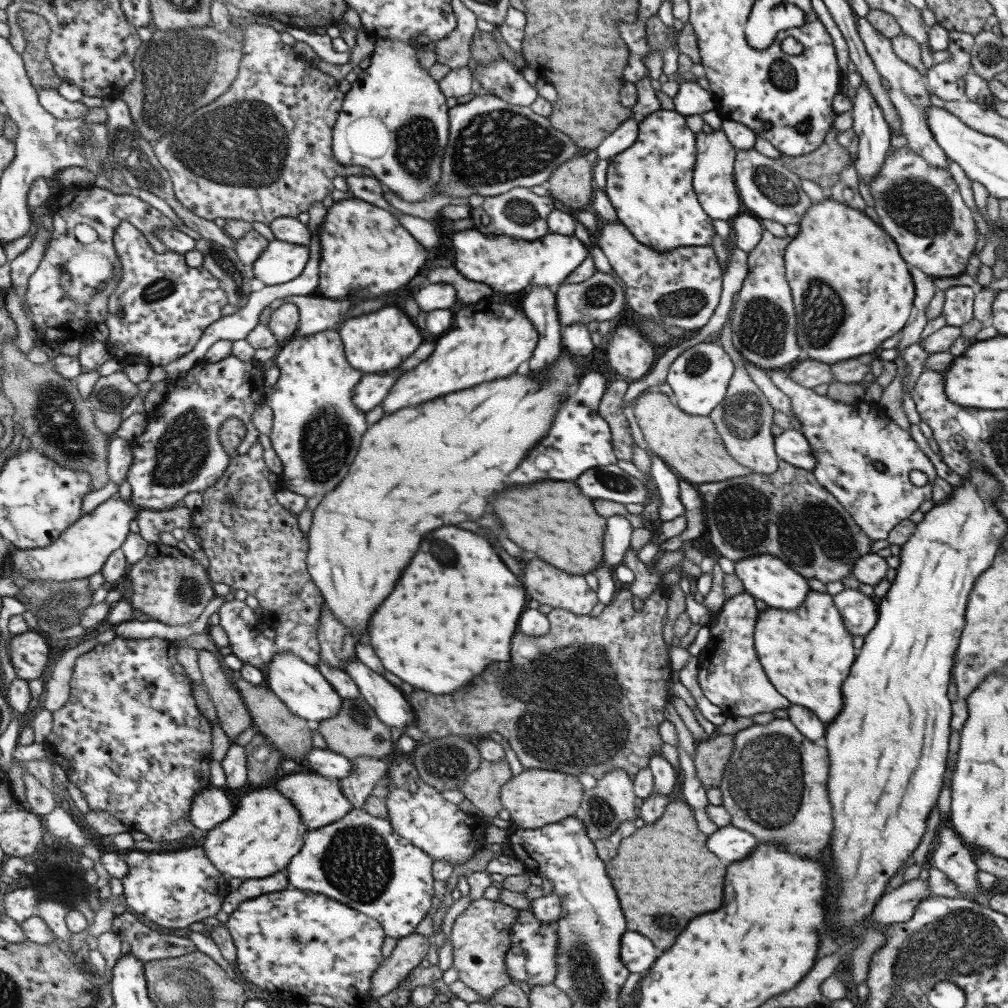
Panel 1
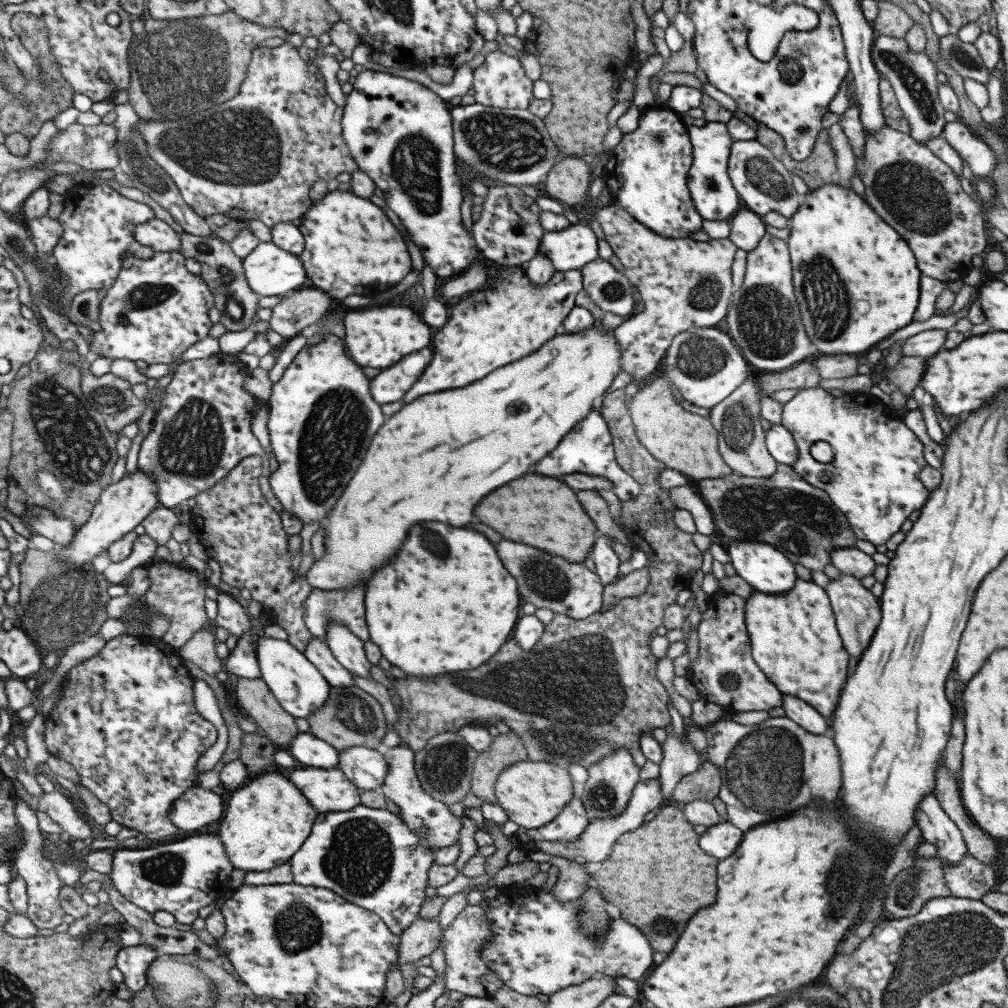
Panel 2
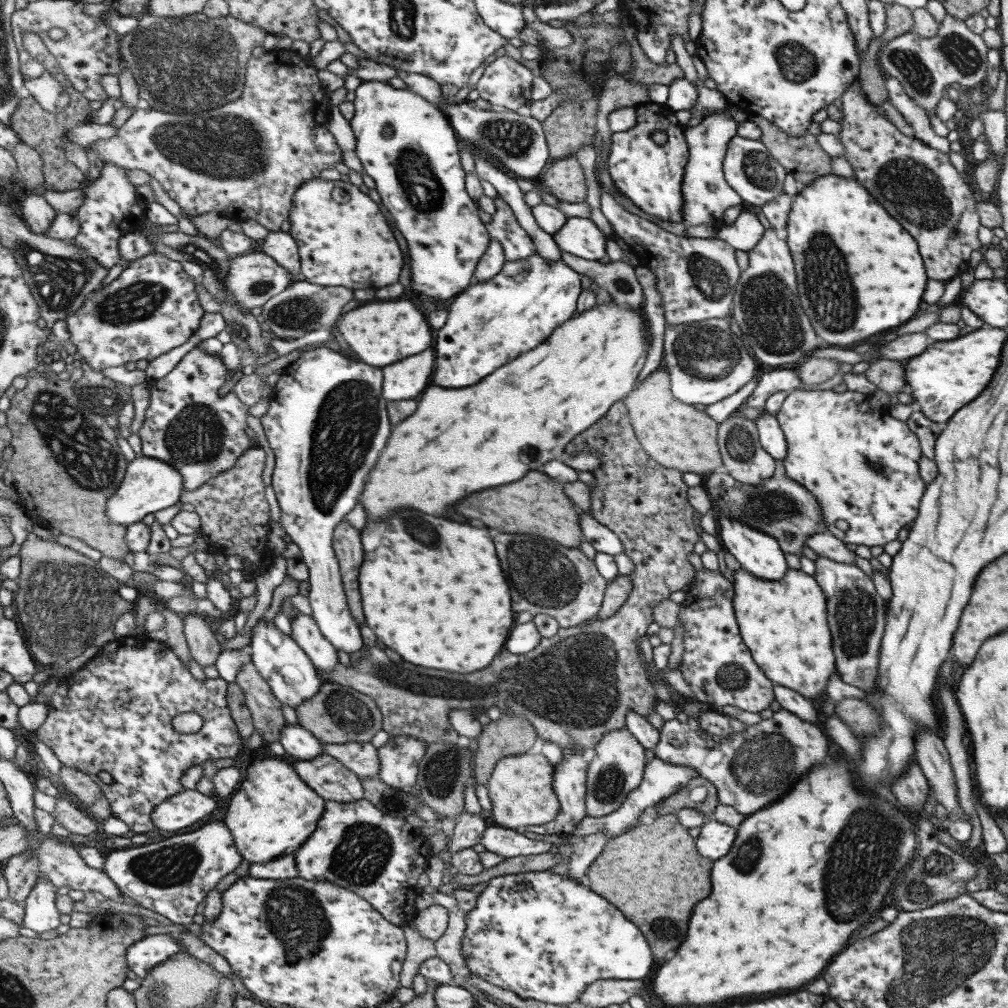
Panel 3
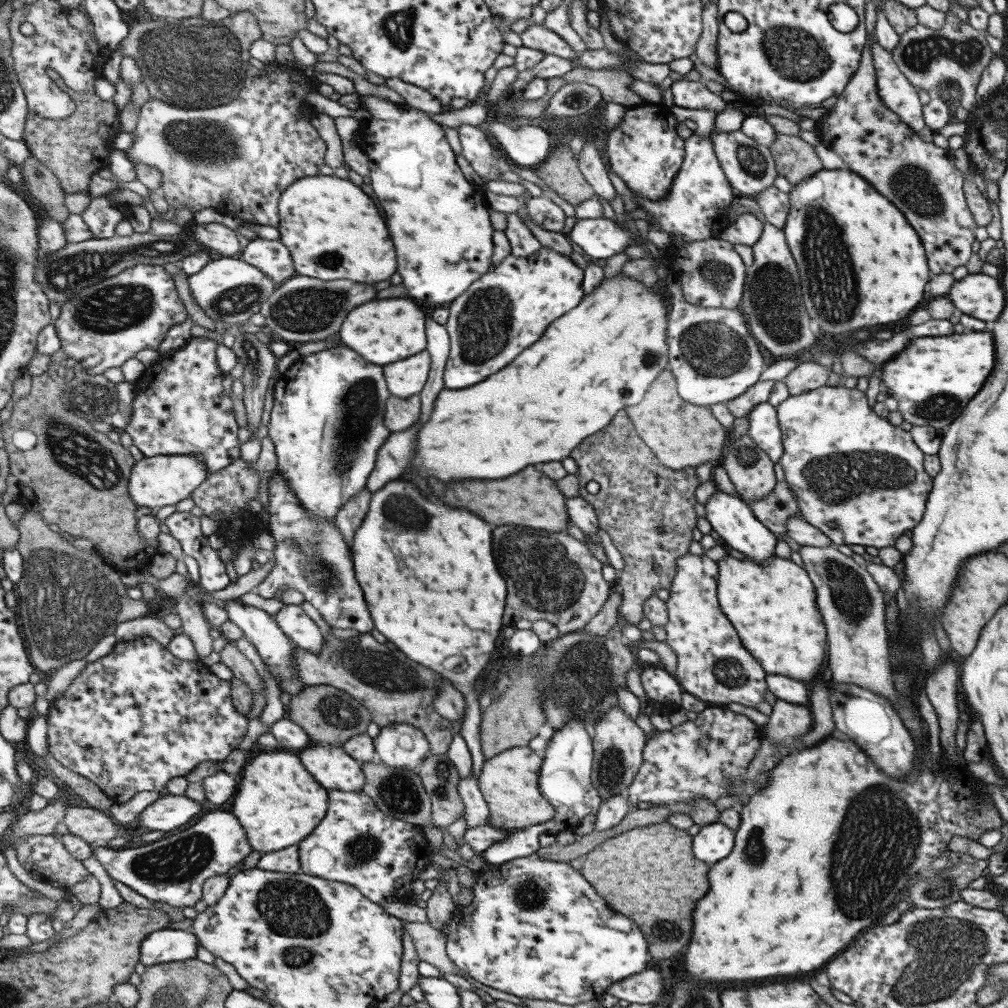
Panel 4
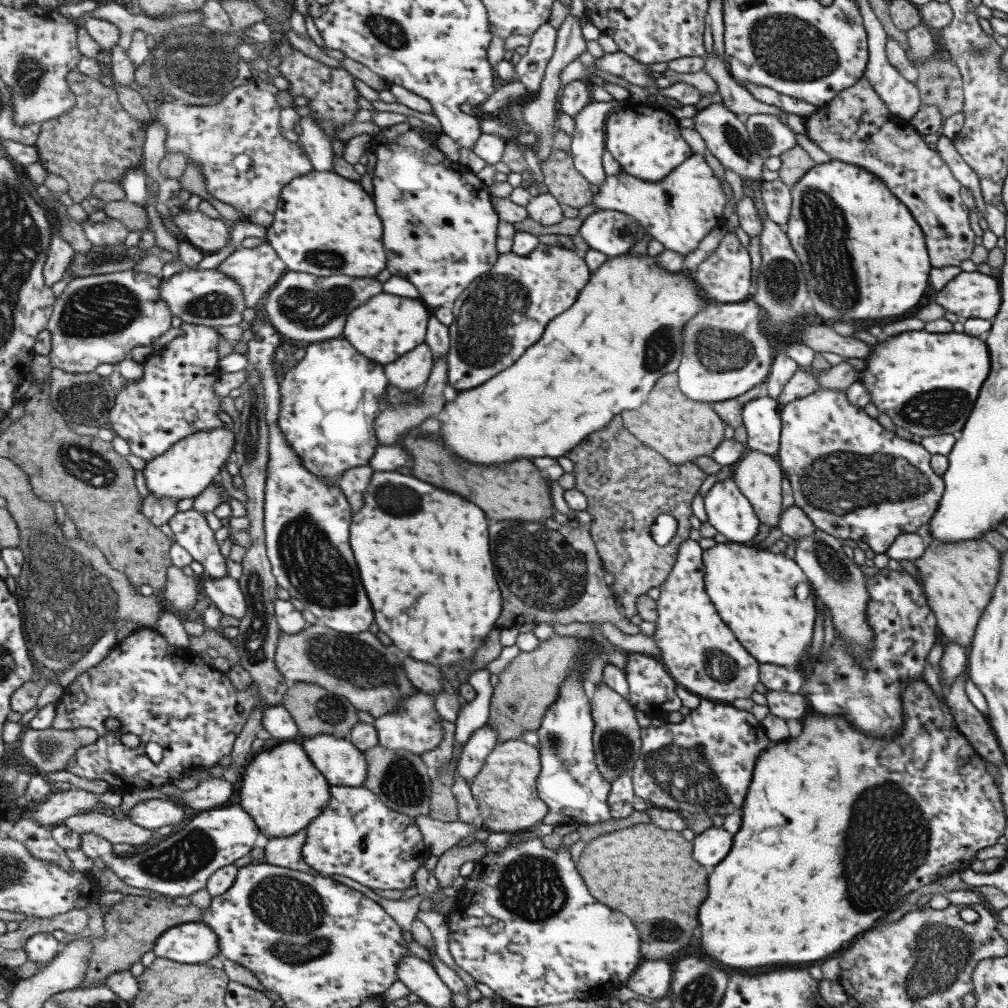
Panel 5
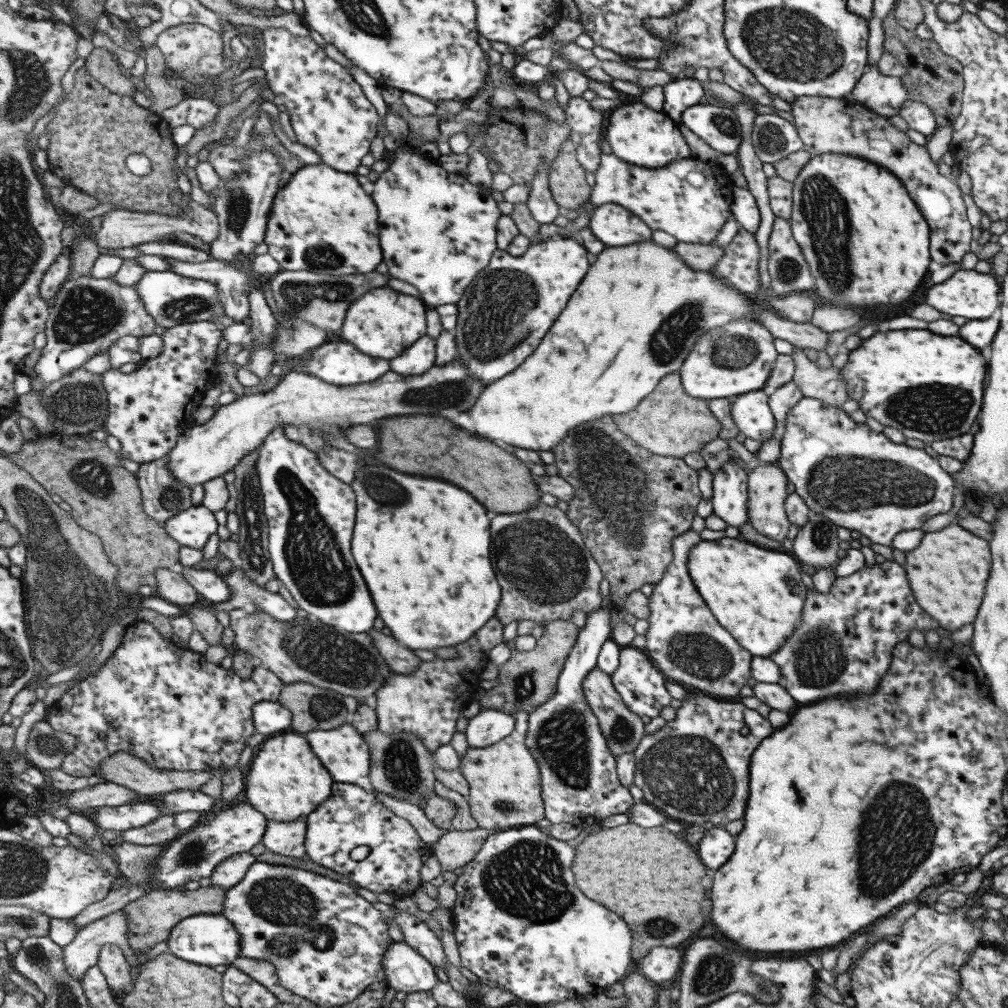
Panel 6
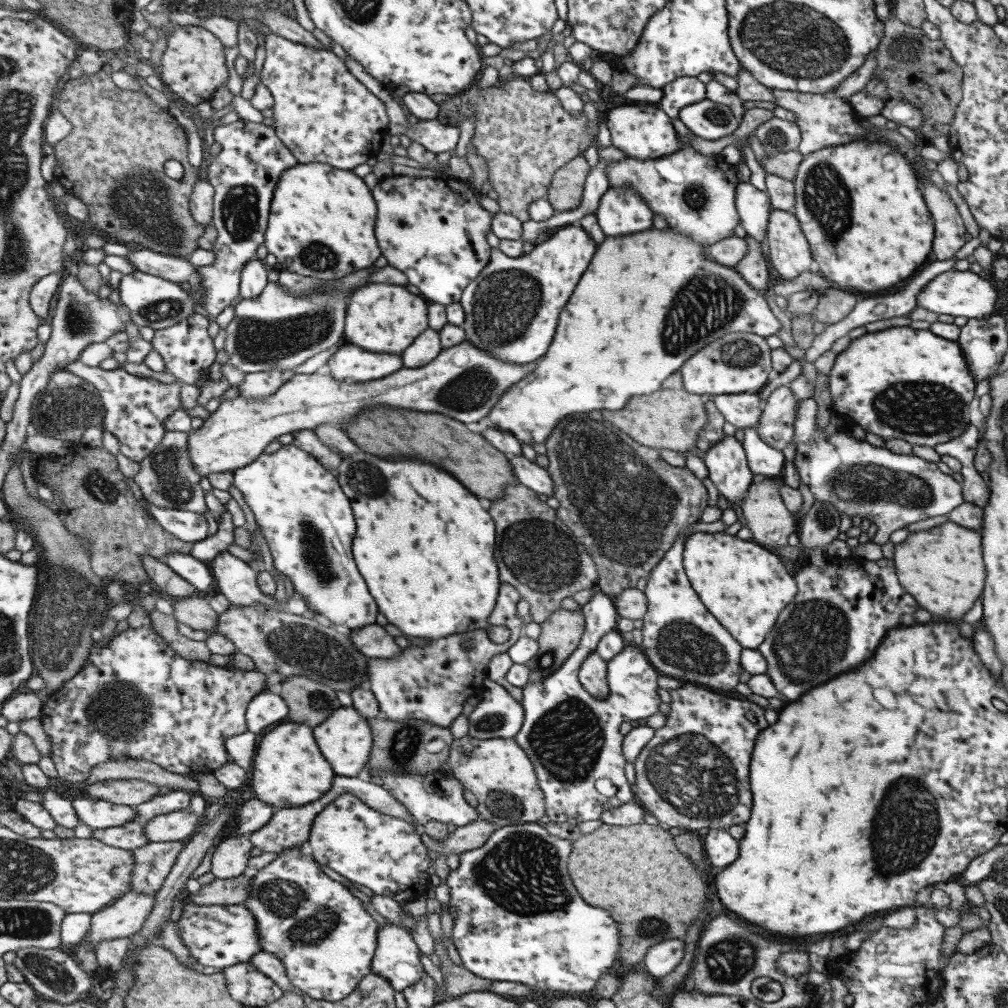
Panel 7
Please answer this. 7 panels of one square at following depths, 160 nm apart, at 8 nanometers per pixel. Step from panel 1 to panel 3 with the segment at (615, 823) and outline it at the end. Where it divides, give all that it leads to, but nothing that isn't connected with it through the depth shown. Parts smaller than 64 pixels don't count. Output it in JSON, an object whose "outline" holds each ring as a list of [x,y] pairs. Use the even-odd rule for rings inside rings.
{"outline":[[[626,729],[610,730],[595,743],[595,754],[587,764],[585,814],[597,818],[605,816],[616,809],[630,790],[633,790],[642,779],[646,763],[644,748]]]}

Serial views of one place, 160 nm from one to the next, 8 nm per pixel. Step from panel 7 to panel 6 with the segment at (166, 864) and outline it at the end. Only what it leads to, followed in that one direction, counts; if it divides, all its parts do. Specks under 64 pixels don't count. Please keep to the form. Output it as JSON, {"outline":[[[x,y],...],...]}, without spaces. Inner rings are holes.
{"outline":[[[122,840],[109,845],[109,847],[114,859],[117,861],[121,881],[119,885],[116,885],[107,893],[104,900],[91,904],[89,907],[85,907],[83,911],[71,918],[71,922],[75,924],[75,928],[77,928],[77,930],[81,930],[85,924],[89,924],[89,922],[93,922],[93,920],[105,918],[107,914],[123,909],[123,907],[125,907],[125,905],[130,901],[137,900],[137,898],[143,896],[146,893],[145,890],[147,890],[147,886],[145,886],[145,884],[150,880],[154,861],[158,856],[160,856],[164,849],[161,845],[139,846],[138,844],[123,842]]]}

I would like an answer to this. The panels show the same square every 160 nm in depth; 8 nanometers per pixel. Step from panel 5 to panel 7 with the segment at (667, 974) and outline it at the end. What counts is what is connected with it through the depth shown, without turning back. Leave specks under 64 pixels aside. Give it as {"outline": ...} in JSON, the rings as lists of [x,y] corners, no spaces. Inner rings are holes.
{"outline":[[[681,940],[659,942],[659,944],[647,949],[644,954],[645,971],[655,979],[660,979],[681,963],[683,955],[683,942]]]}

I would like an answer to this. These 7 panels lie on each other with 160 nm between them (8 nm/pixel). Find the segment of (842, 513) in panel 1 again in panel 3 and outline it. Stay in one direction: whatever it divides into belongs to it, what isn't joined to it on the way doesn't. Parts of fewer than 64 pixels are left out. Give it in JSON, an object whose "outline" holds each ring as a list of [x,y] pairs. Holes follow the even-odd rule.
{"outline":[[[774,460],[773,474],[761,480],[759,485],[743,485],[736,482],[723,470],[705,475],[702,487],[713,506],[713,512],[723,513],[730,519],[740,520],[751,528],[772,536],[785,554],[801,557],[801,547],[811,533],[827,532],[815,497],[791,480],[784,471],[782,462]]]}

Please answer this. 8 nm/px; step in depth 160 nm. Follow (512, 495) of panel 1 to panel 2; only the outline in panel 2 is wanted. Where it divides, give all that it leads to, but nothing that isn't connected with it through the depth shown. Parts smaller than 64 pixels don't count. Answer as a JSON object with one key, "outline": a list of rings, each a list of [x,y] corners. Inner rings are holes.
{"outline":[[[525,474],[493,490],[475,506],[473,514],[503,538],[563,556],[571,560],[571,564],[583,563],[598,534],[575,494],[563,482],[537,474]]]}

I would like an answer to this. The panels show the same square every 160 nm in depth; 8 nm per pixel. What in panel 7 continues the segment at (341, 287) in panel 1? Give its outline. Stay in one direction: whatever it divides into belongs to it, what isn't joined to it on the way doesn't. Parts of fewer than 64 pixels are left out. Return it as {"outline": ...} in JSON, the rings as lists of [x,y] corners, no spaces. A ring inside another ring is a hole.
{"outline":[[[295,163],[281,172],[262,242],[276,258],[276,270],[325,281],[367,268],[380,255],[373,236],[375,201],[363,179],[351,172],[321,163]]]}

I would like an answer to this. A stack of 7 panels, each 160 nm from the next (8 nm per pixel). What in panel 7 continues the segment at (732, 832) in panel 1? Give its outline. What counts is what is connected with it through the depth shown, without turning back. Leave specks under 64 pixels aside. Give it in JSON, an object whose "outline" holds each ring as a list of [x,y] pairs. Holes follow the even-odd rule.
{"outline":[[[709,829],[702,838],[705,856],[713,866],[725,868],[737,858],[739,841],[729,836],[725,829]]]}

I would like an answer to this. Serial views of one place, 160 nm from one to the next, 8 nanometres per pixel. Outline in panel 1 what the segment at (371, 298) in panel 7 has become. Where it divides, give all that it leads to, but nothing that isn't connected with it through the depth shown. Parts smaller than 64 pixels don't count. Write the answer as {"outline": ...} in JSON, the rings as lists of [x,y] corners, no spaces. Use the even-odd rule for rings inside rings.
{"outline":[[[393,306],[381,308],[371,314],[363,314],[357,318],[349,318],[347,322],[341,324],[338,333],[345,348],[344,355],[347,362],[355,370],[365,373],[385,372],[395,368],[423,342],[419,336],[419,330],[409,322],[409,318],[401,310]]]}

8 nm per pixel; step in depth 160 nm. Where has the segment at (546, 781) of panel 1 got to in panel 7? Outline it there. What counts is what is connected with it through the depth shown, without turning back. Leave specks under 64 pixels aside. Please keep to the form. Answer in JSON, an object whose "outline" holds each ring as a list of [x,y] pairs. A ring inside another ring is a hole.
{"outline":[[[469,735],[453,739],[445,762],[450,766],[454,779],[462,784],[462,788],[472,792],[473,796],[477,798],[475,810],[478,818],[494,824],[495,828],[498,829],[508,824],[535,823],[544,815],[544,796],[539,790],[534,768],[528,756],[517,746],[514,739],[486,738],[479,740]]]}

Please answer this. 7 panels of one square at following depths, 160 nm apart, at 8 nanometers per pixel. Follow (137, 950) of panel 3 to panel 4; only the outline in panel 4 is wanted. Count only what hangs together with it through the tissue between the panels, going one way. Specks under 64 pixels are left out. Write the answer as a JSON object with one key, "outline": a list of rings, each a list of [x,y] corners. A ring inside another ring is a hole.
{"outline":[[[160,929],[141,942],[138,962],[147,967],[195,958],[197,946],[197,938],[185,930]]]}

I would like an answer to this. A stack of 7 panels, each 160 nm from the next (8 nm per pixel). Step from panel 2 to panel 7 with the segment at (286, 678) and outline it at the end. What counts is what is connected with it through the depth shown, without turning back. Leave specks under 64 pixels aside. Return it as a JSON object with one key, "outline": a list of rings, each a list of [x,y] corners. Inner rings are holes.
{"outline":[[[171,551],[171,554],[167,554],[163,562],[183,580],[190,582],[196,590],[207,592],[207,595],[215,592],[213,576],[206,562],[195,560],[189,555],[179,554],[177,551]]]}

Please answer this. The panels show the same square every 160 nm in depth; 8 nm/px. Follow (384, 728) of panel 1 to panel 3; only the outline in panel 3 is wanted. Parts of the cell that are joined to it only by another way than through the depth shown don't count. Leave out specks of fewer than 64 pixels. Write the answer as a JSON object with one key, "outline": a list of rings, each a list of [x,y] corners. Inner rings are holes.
{"outline":[[[321,683],[319,690],[292,710],[298,724],[308,730],[322,744],[369,742],[381,728],[382,716],[375,703],[352,688],[335,683]]]}

